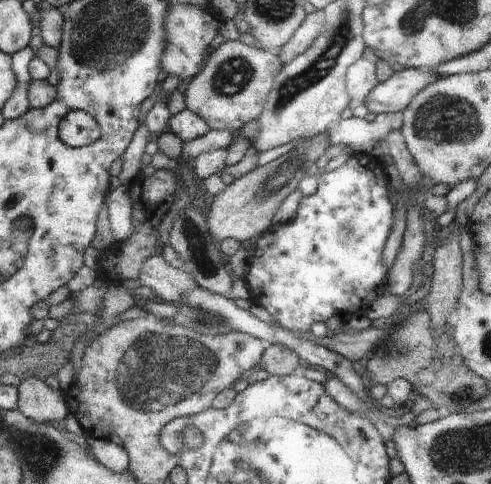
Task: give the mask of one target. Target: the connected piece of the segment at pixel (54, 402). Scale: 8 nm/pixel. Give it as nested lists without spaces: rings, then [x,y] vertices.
[[[24,375],[20,380],[19,410],[26,416],[49,423],[65,420],[71,414],[66,395],[50,388],[40,376]]]

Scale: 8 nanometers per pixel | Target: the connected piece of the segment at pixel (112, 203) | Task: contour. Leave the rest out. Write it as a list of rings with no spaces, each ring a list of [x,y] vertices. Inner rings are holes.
[[[120,185],[111,192],[111,196],[107,201],[111,227],[118,242],[132,239],[137,230],[137,226],[134,224],[134,210],[132,210],[130,192],[129,186]]]

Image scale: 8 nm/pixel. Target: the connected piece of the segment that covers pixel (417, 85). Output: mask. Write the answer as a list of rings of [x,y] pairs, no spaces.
[[[406,67],[394,72],[386,82],[378,83],[367,94],[367,110],[375,115],[381,113],[404,111],[414,96],[438,78],[433,70]]]

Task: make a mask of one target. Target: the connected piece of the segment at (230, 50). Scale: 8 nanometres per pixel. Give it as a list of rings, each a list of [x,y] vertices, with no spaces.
[[[227,40],[210,56],[207,67],[189,85],[185,94],[188,107],[202,116],[213,130],[240,130],[261,116],[270,88],[283,66],[275,51]]]

